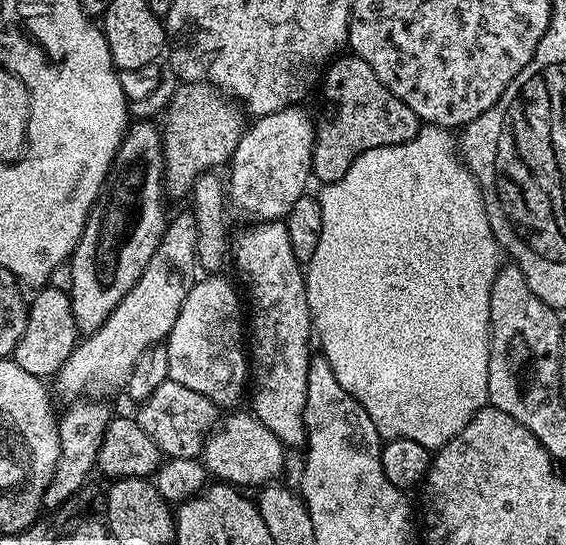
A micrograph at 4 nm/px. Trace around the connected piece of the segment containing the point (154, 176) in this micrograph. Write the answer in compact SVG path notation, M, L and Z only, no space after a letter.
M134 122L109 166L101 192L89 210L85 231L71 256L69 300L78 332L97 331L111 317L115 305L127 297L131 285L139 281L151 253L165 232L165 158L161 131L153 123Z

